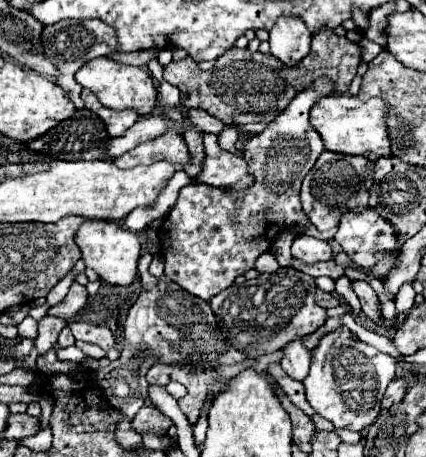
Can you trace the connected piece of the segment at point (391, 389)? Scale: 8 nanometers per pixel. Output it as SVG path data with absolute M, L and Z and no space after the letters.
M394 378L394 382L390 382L390 386L388 386L388 390L386 390L386 394L384 394L382 402L380 402L382 410L388 410L392 404L402 402L402 398L406 394L406 388L408 386L406 386L406 382L402 378Z

